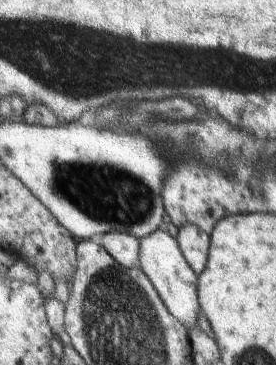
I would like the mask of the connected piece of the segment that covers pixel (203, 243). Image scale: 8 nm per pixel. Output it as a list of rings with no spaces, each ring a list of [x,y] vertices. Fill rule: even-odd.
[[[185,224],[179,228],[176,238],[189,265],[199,275],[202,274],[208,263],[212,243],[210,235],[197,224]]]

